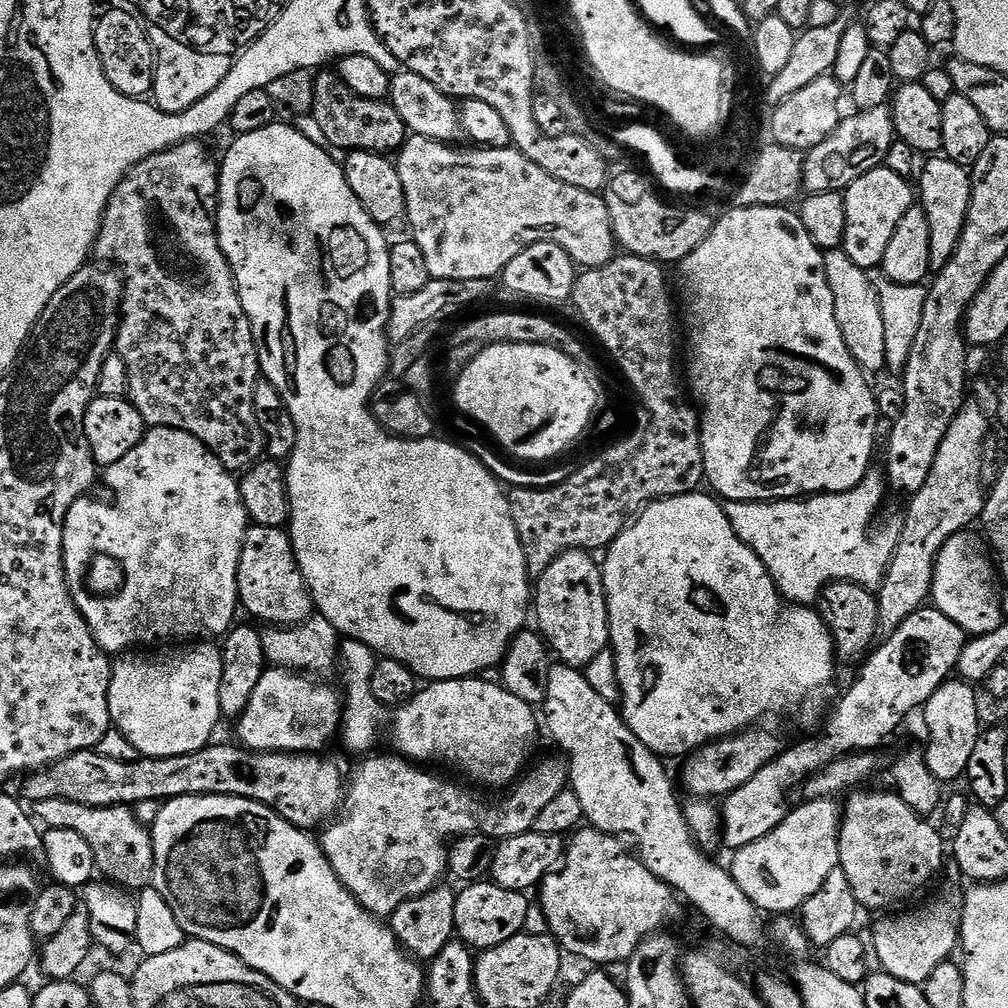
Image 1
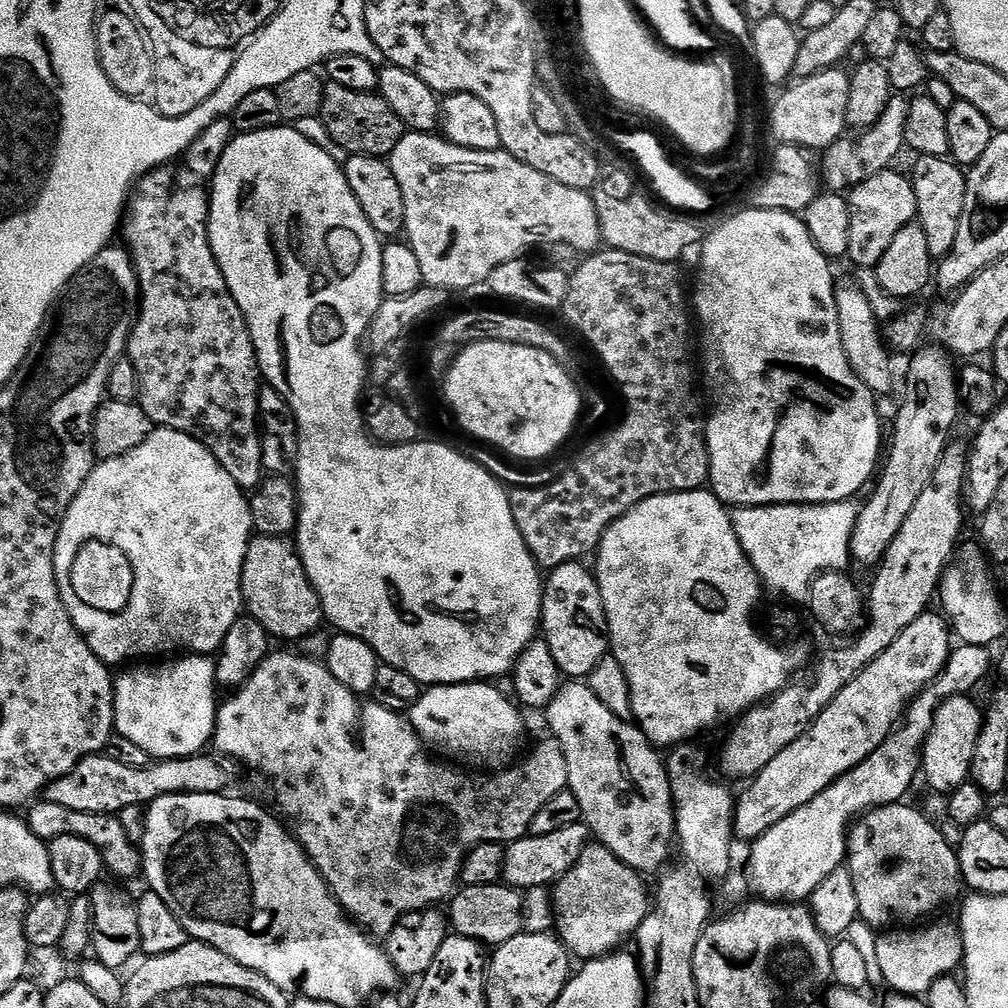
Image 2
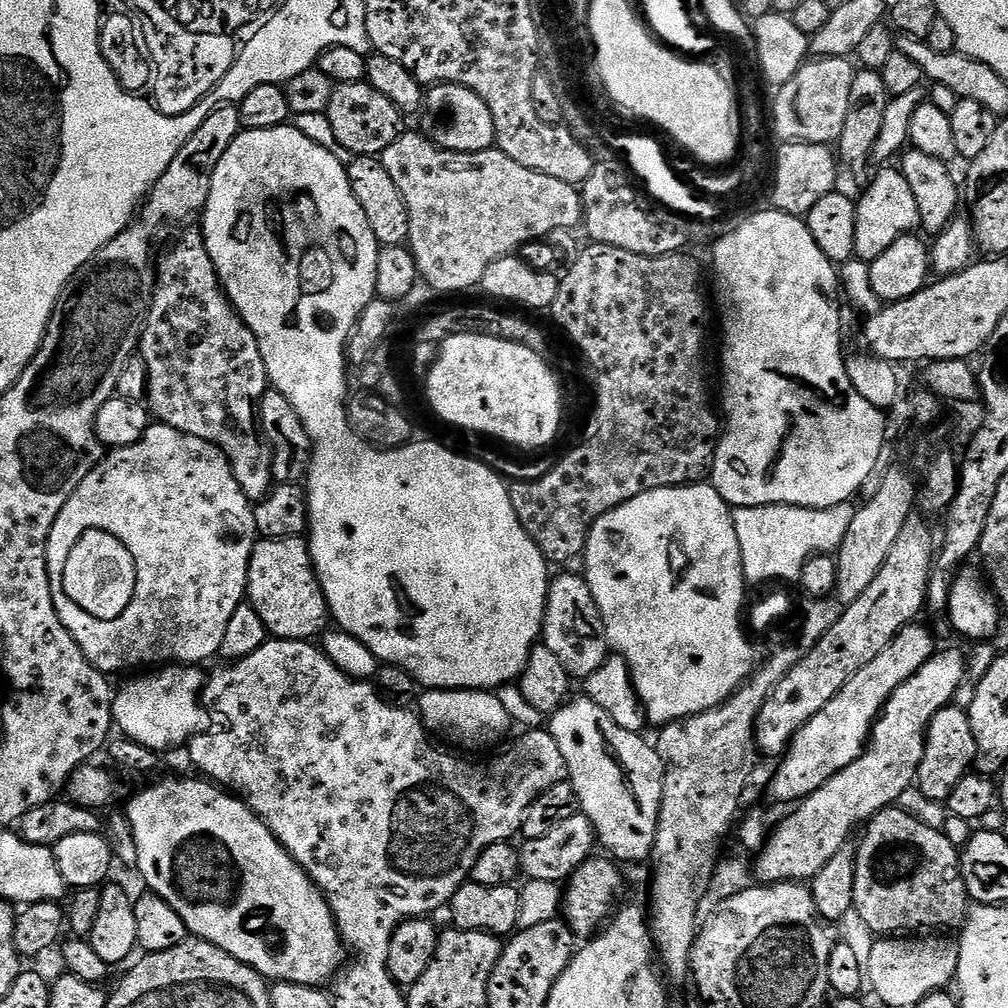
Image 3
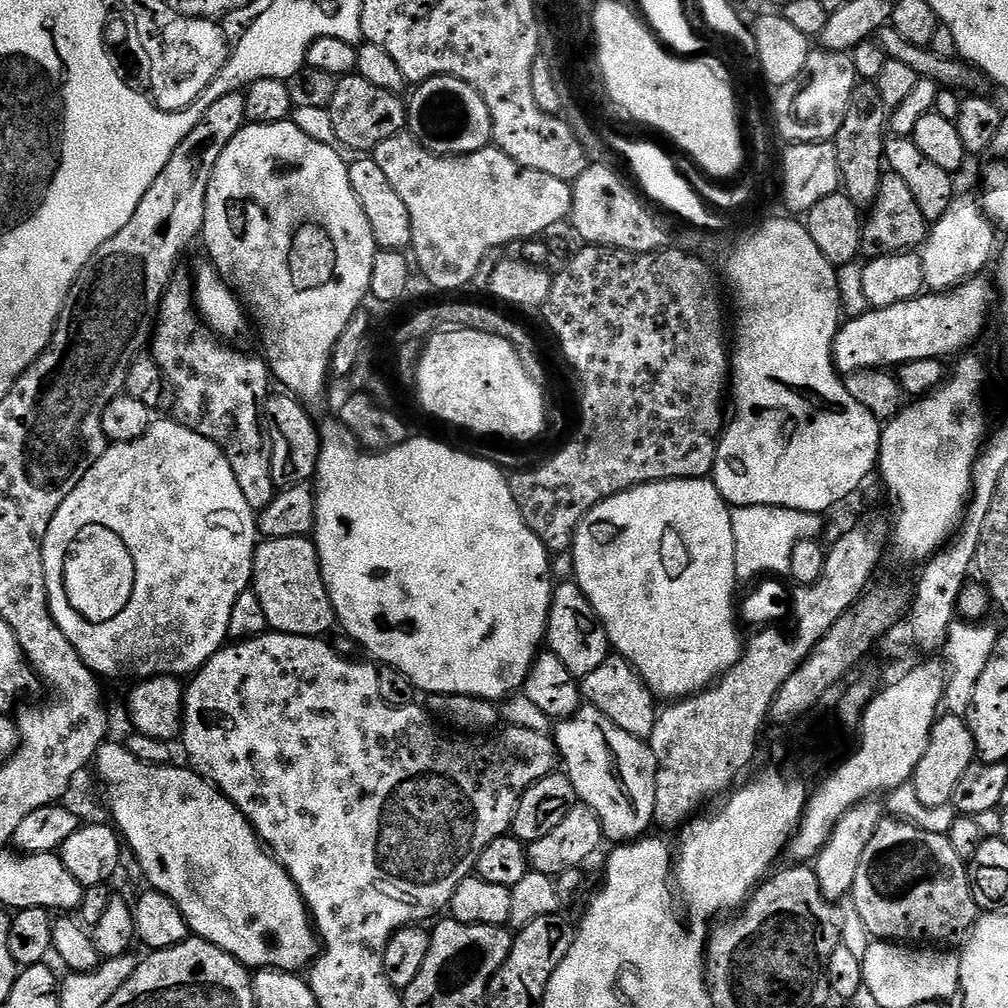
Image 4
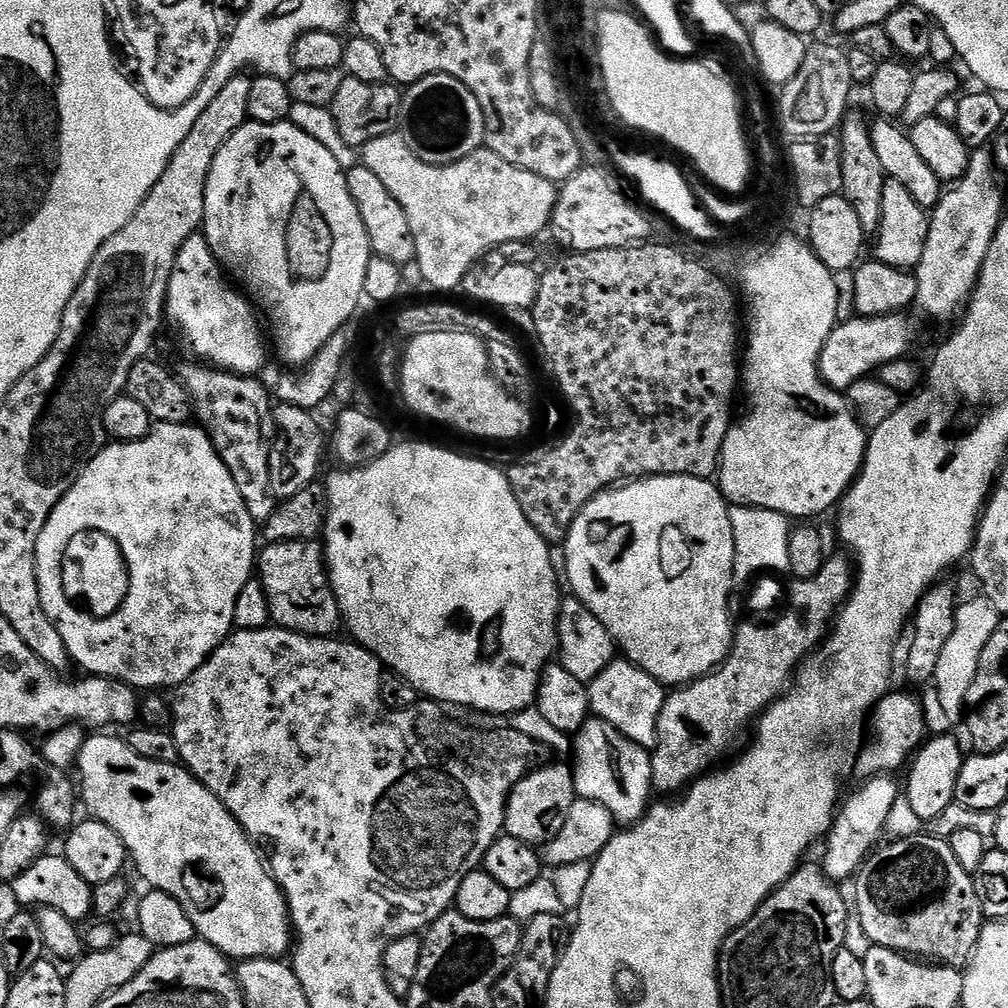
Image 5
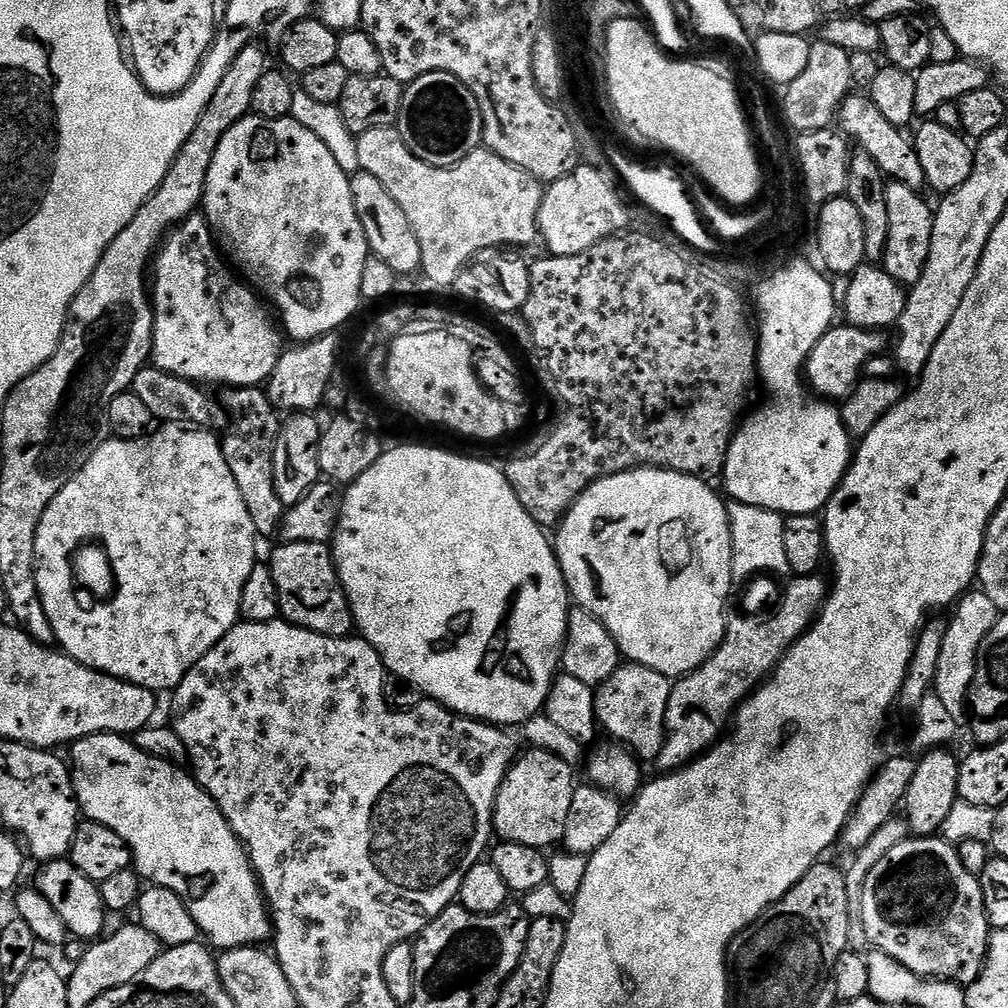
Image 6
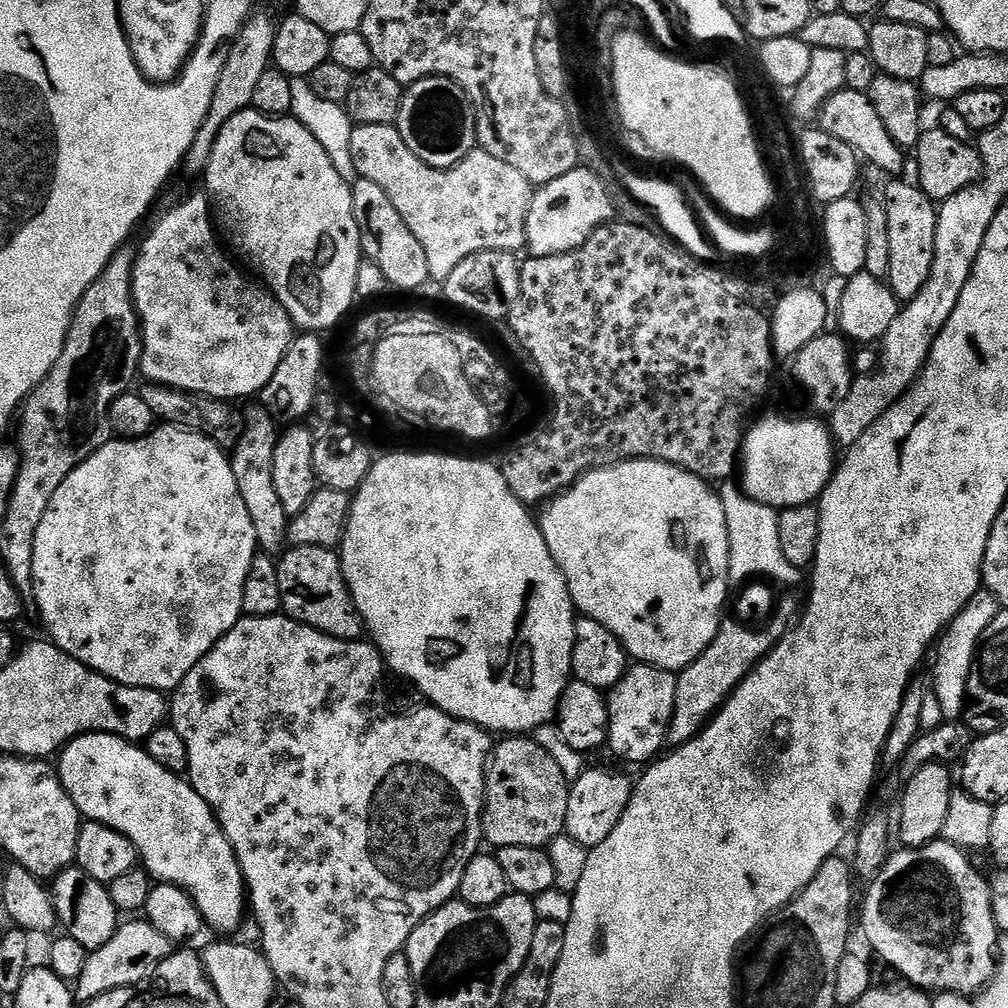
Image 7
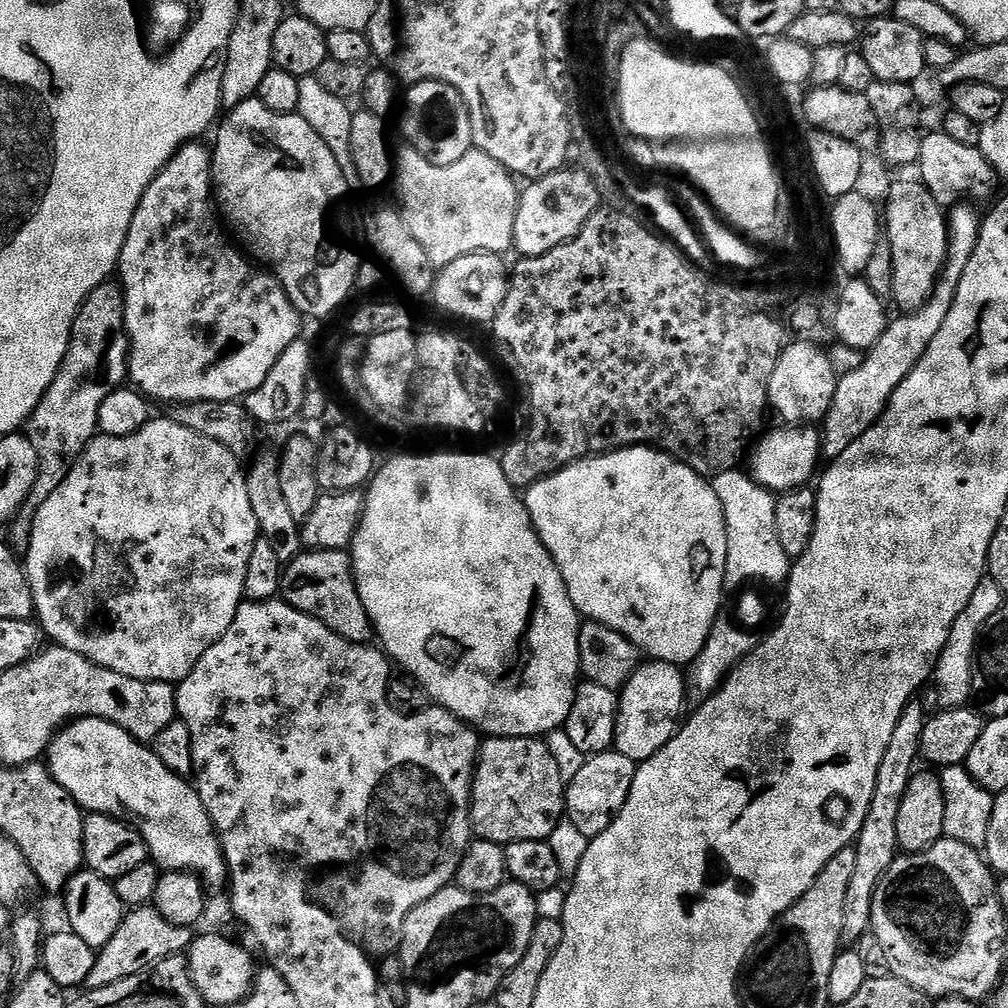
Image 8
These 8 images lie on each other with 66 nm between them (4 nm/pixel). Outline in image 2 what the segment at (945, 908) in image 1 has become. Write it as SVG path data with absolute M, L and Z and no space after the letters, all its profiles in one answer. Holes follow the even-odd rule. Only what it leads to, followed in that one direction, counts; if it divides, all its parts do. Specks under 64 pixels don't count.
M955 923L952 924L932 924L929 928L920 928L917 932L908 932L912 930L888 930L883 933L884 936L880 941L876 944L876 960L874 956L874 964L880 967L880 972L884 975L884 980L889 984L891 991L893 993L902 995L902 996L914 996L917 998L923 997L930 990L930 986L934 986L934 982L938 982L938 978L942 978L943 976L951 976L953 973L957 971L964 963L964 939L962 938L962 934L960 933L959 927Z

